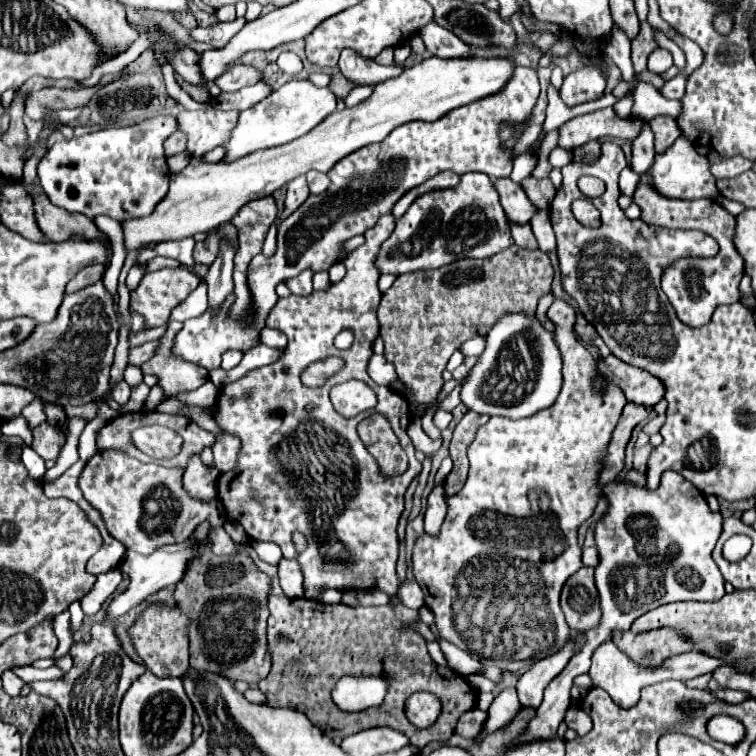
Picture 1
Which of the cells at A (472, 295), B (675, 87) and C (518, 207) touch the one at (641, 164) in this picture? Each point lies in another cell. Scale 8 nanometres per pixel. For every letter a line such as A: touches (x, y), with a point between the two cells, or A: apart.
A: apart
B: apart
C: apart

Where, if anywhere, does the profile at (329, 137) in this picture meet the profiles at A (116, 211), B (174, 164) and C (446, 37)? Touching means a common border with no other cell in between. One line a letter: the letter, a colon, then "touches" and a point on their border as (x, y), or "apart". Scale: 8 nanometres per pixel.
A: touches (155, 206)
B: touches (183, 168)
C: touches (450, 58)

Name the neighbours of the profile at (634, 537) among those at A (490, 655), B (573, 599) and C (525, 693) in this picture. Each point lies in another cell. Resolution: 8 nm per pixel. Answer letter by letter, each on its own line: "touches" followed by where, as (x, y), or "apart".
A: touches (583, 646)
B: touches (599, 602)
C: touches (551, 680)

